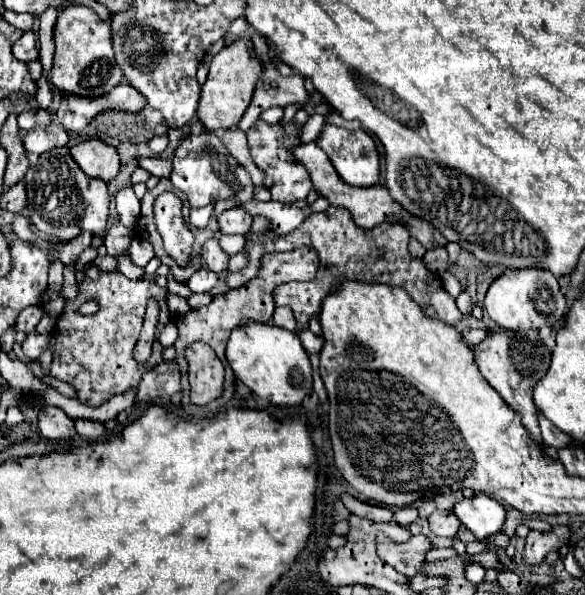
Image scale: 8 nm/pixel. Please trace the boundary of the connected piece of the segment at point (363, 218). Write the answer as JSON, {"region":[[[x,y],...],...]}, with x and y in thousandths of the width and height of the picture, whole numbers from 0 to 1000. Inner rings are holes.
{"region":[[[523,240],[523,244],[509,244],[509,250],[503,250],[503,264],[509,264],[509,271],[516,271],[516,277],[523,277],[523,287],[530,291],[533,301],[533,314],[537,321],[544,321],[544,328],[557,331],[564,338],[564,345],[571,348],[585,348],[595,351],[605,375],[619,385],[636,385],[656,371],[680,371],[687,378],[697,378],[701,371],[701,358],[694,351],[687,351],[687,345],[680,345],[660,321],[656,311],[639,311],[639,314],[598,314],[591,311],[574,284],[568,281],[564,267],[557,264],[557,257],[540,244],[540,240]]]}

